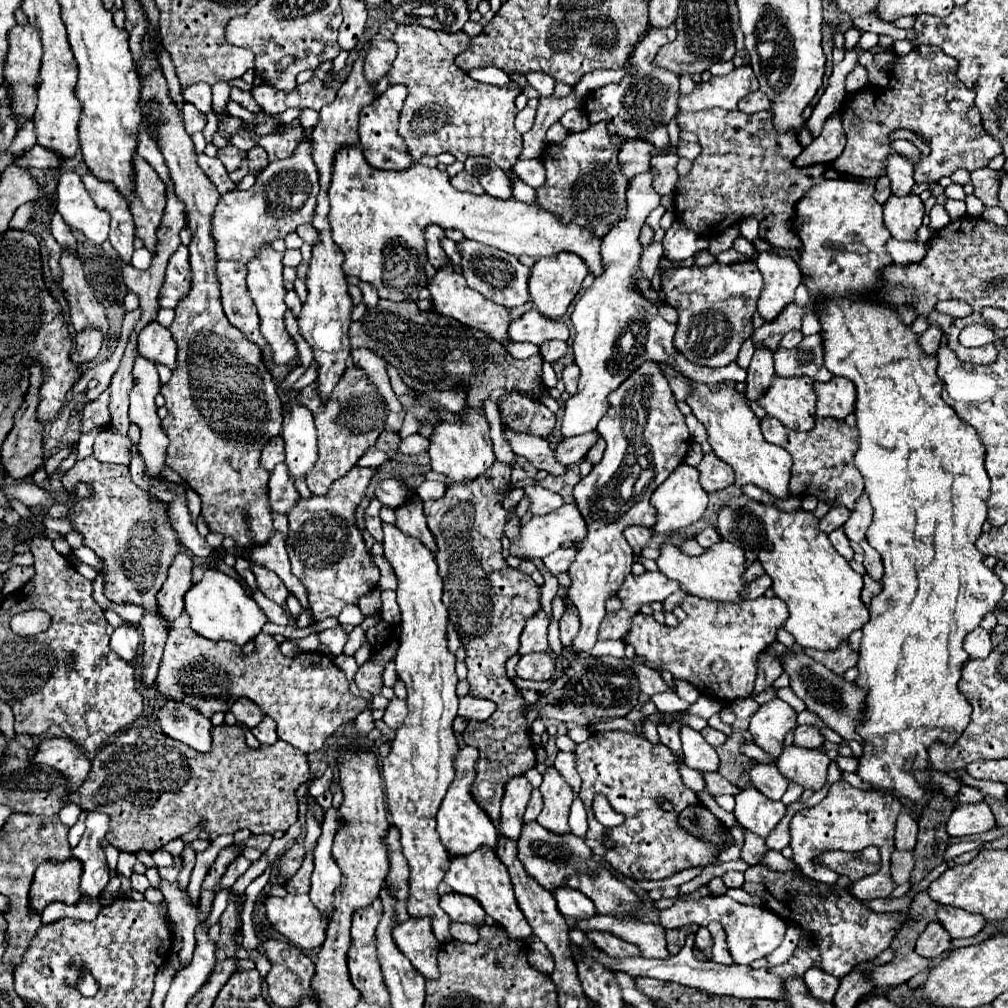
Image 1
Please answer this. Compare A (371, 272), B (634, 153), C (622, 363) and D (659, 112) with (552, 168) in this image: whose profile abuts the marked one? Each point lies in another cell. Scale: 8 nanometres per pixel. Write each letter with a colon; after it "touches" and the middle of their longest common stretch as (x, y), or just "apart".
A: touches (570, 222)
B: touches (618, 163)
C: touches (625, 209)
D: touches (606, 127)

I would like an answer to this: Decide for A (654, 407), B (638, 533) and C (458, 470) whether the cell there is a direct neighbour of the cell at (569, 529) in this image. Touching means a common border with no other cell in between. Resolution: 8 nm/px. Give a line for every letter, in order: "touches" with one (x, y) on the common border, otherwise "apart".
A: touches (583, 519)
B: apart
C: apart

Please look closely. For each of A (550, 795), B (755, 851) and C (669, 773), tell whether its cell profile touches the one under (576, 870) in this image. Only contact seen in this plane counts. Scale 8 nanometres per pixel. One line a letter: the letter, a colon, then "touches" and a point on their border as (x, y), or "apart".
A: touches (550, 829)
B: apart
C: touches (588, 846)

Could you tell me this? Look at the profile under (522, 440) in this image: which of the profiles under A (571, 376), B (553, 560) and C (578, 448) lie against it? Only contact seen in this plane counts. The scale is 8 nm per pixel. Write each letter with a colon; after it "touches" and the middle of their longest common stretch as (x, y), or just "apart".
A: apart
B: apart
C: touches (557, 460)

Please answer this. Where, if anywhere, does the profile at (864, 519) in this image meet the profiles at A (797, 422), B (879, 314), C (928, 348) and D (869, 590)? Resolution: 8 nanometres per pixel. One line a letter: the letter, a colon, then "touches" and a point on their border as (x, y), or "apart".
A: apart
B: touches (872, 512)
C: apart
D: apart

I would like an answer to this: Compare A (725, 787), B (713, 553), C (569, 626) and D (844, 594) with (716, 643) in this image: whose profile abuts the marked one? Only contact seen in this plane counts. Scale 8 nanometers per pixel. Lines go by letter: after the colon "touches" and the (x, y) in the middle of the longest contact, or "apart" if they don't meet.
A: apart
B: touches (714, 600)
C: apart
D: touches (786, 608)

